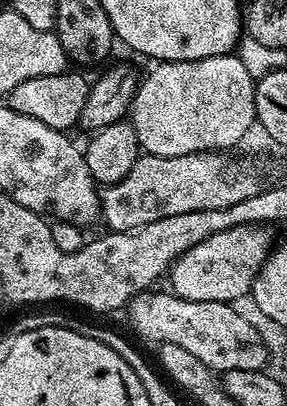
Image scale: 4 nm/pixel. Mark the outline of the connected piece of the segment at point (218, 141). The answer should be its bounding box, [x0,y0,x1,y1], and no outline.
[130,53,256,158]

